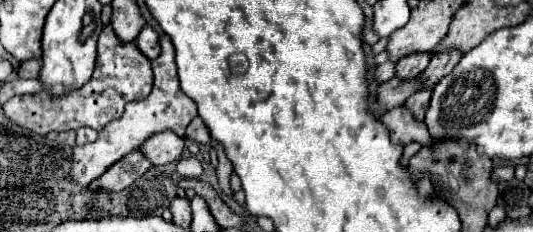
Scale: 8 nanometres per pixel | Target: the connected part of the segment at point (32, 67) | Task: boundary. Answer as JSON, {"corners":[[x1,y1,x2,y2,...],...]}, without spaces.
{"corners":[[24,60,20,62,20,66,16,68,18,78,38,78,38,70,40,70,40,60]]}

